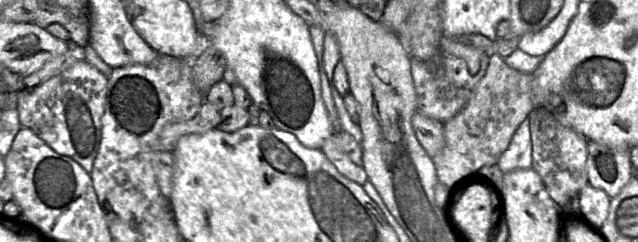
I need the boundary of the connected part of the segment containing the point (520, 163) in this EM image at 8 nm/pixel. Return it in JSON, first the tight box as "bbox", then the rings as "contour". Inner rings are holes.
{"bbox":[497,117,532,174],"contour":[[[528,117],[515,131],[508,148],[500,156],[497,165],[503,174],[532,168],[532,141]]]}

